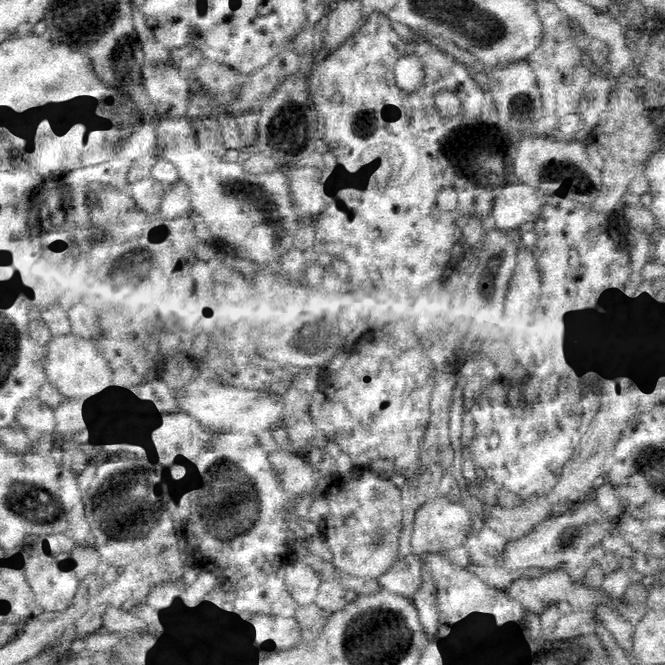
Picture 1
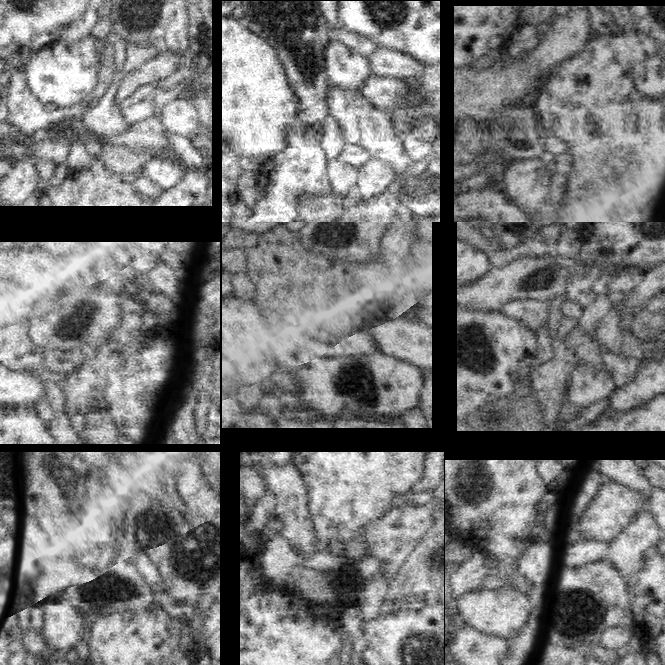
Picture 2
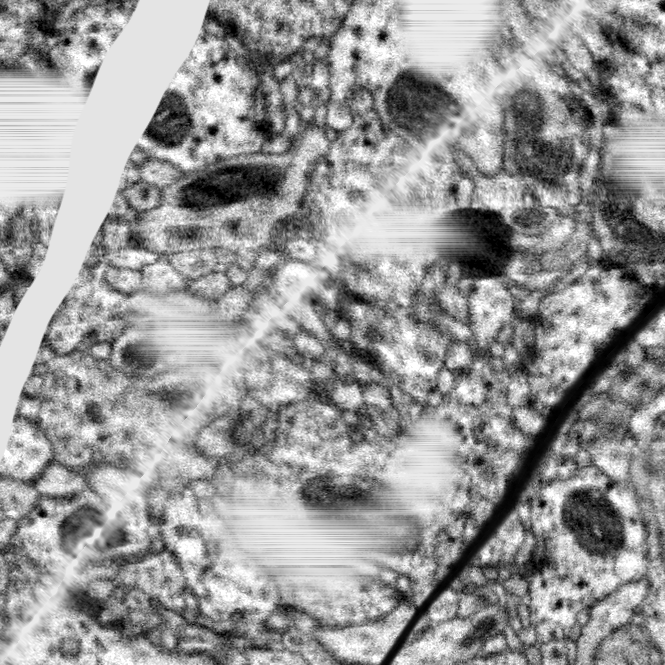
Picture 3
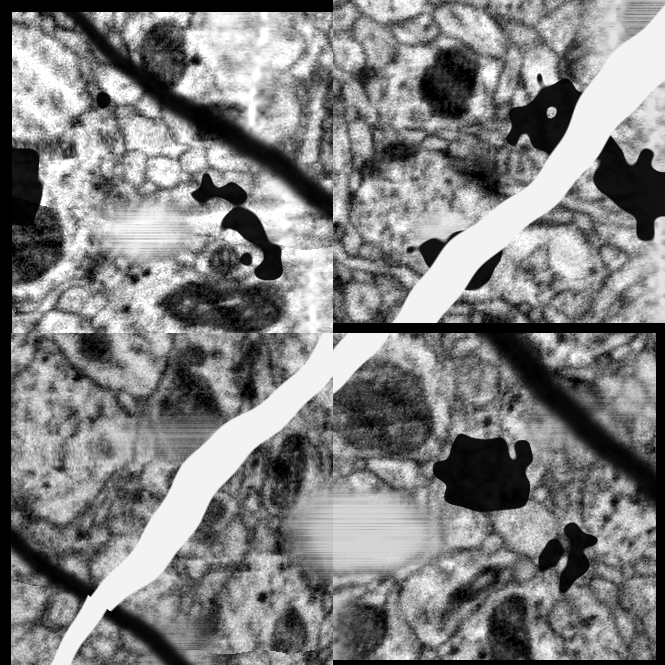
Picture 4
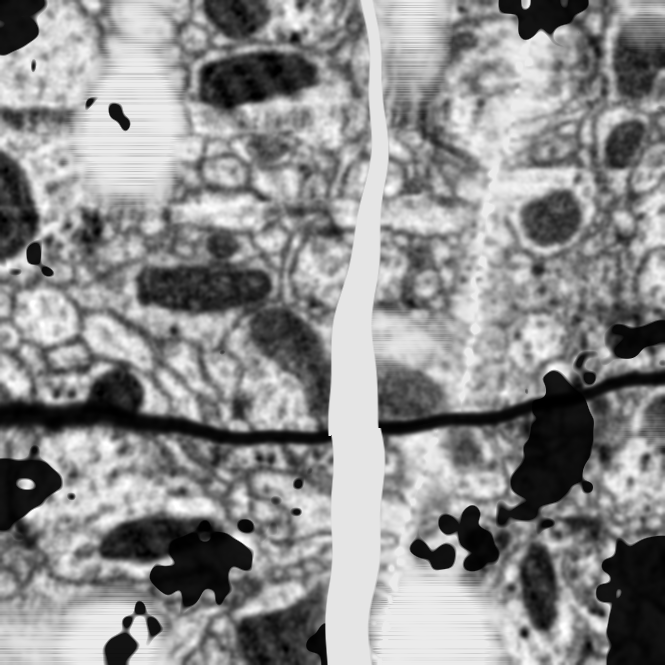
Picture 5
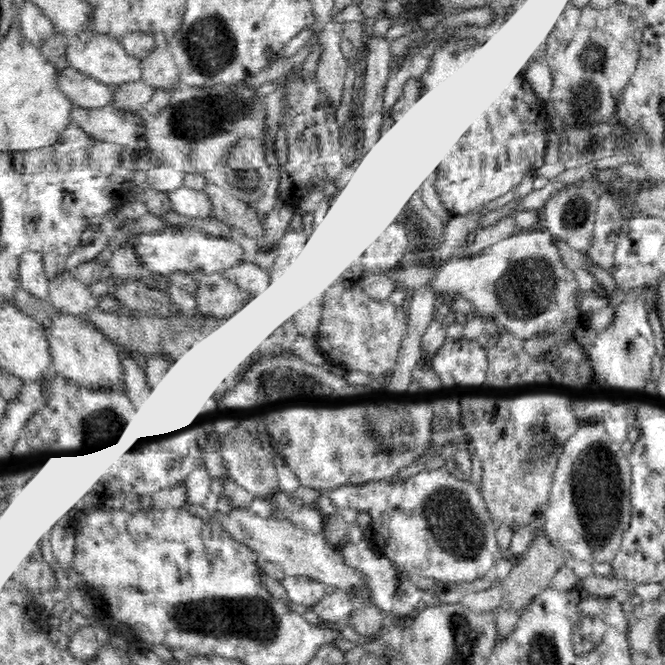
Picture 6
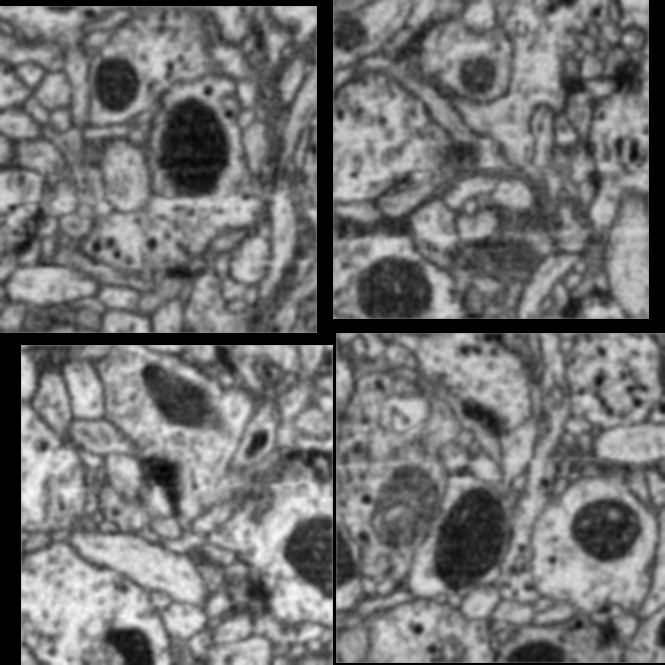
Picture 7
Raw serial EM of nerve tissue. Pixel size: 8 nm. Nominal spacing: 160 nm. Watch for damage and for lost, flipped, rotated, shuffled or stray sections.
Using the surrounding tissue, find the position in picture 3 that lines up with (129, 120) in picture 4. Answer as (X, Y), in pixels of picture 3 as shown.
(48, 211)

